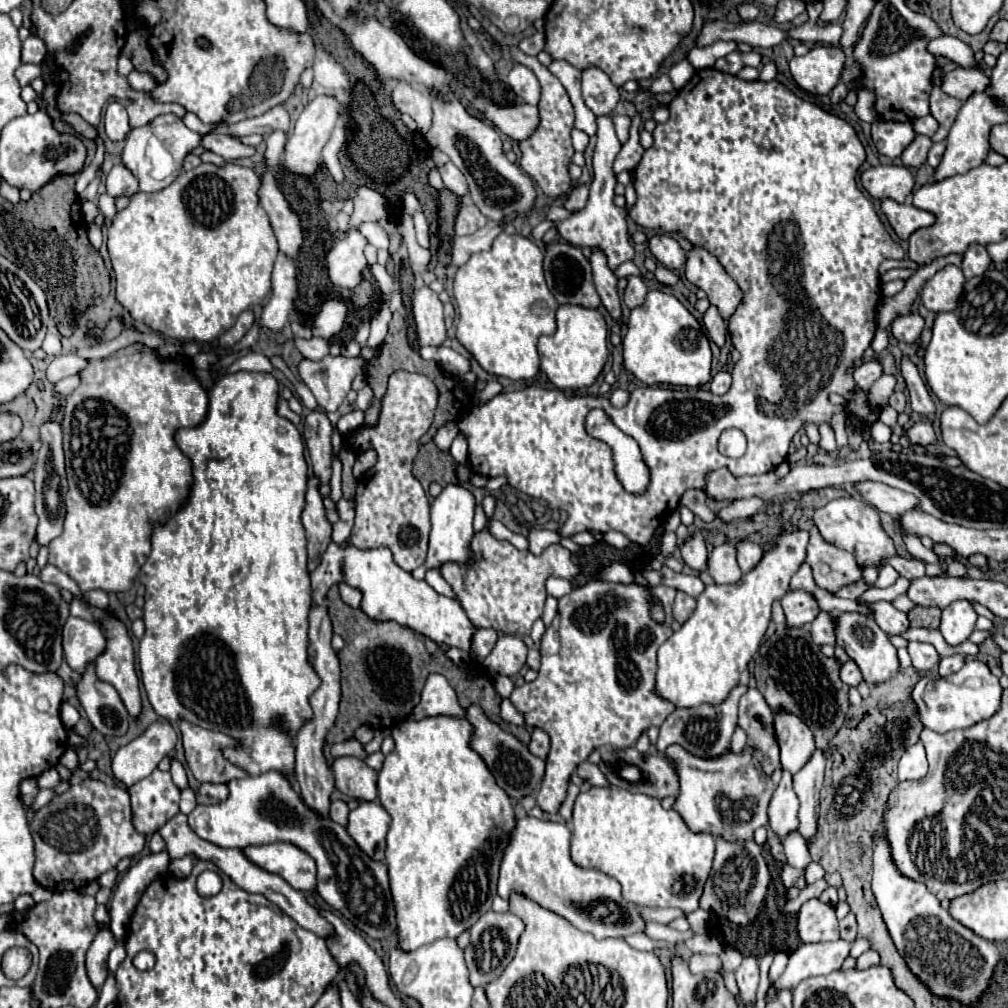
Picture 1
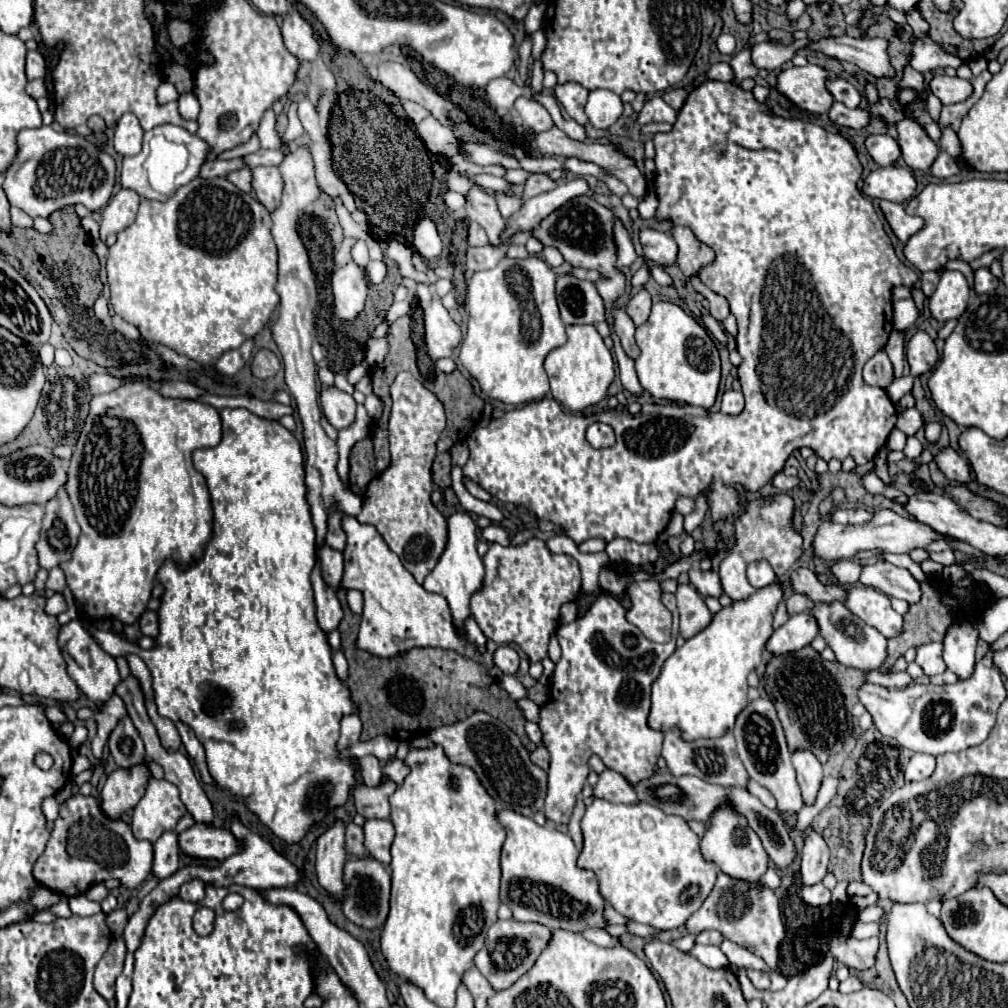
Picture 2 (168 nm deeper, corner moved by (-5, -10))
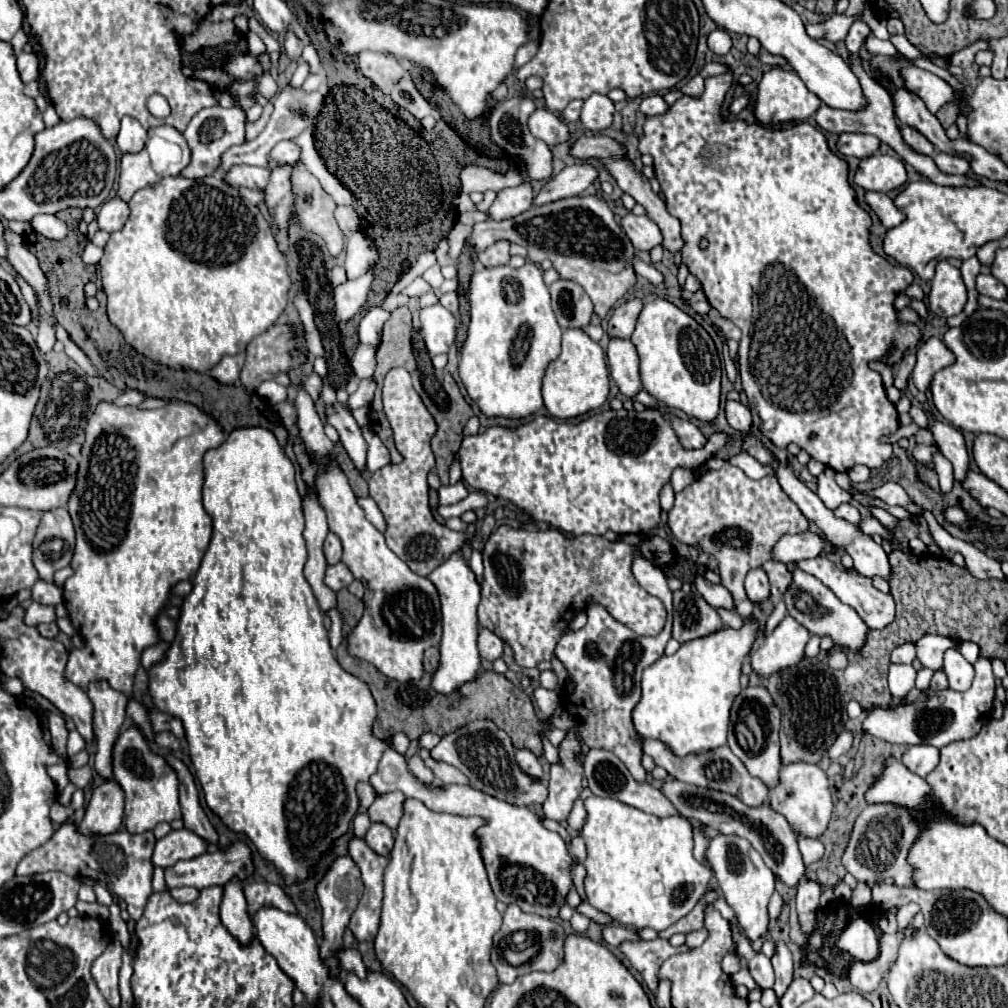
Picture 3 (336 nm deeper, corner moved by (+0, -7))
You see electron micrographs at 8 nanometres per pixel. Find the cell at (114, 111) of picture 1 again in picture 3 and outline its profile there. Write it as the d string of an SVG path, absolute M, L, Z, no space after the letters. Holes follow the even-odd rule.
M124 117L122 129L120 129L116 141L118 141L118 147L122 153L138 153L144 149L146 129L134 117Z

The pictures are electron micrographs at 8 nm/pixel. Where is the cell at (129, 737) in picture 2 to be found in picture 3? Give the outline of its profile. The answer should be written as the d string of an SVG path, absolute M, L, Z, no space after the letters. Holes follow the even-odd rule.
M130 727L118 737L118 745L114 747L114 781L122 787L124 799L126 799L126 829L130 833L144 833L154 829L158 823L166 821L172 823L174 819L180 819L180 803L178 803L178 775L168 765L168 761L152 753L148 743L144 741L144 735Z

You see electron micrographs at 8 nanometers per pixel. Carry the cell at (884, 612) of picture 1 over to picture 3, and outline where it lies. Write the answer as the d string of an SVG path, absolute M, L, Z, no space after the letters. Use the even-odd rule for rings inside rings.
M818 555L818 557L814 557L814 559L806 559L806 561L798 563L798 567L804 569L806 573L818 577L826 587L830 587L830 589L836 593L836 597L838 597L842 603L854 607L856 613L860 615L860 619L862 619L870 629L884 629L890 621L894 621L894 599L890 597L890 593L878 591L878 589L872 585L872 581L870 581L868 577L860 575L854 567L842 569L842 567L838 567L836 563L832 563L826 555Z

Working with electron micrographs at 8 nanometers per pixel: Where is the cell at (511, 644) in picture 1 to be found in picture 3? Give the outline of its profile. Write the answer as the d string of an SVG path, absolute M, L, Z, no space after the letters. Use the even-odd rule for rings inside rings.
M480 627L480 631L478 631L478 651L480 651L482 659L492 663L494 659L502 657L502 647L504 647L504 643L498 635L494 635L492 631Z

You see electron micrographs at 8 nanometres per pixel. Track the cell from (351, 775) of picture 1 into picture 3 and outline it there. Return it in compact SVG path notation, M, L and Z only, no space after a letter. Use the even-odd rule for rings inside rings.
M388 793L386 797L376 797L372 807L368 809L370 821L378 821L388 825L392 831L396 831L402 813L404 813L404 801L406 797L402 793Z

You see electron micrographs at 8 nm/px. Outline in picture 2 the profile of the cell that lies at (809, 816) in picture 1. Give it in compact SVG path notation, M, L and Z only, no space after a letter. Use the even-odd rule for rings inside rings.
M807 828L805 846L801 852L801 882L817 884L823 880L829 862L829 846L825 838L815 832L815 828Z

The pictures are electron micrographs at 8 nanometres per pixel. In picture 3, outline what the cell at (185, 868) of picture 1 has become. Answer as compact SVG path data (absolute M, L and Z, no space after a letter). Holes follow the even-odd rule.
M178 887L178 889L172 889L170 895L178 903L194 903L198 899L198 889L194 889L194 887Z

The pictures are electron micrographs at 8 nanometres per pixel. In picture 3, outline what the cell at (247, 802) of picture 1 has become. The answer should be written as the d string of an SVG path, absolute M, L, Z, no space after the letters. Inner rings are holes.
M188 829L170 831L166 837L156 841L152 863L156 867L172 867L174 863L190 857L198 857L206 851L206 841L202 841L196 833L190 833Z

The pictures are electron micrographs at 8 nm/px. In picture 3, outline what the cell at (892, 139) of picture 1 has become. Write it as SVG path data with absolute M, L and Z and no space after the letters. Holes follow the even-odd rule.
M842 133L836 141L836 149L842 155L852 155L852 157L870 157L870 153L876 153L880 149L878 137L862 135L862 133Z

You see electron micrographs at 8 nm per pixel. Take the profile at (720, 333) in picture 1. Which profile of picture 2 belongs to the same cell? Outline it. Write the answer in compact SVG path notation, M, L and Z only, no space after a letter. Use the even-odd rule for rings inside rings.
M691 278L691 284L695 286L697 292L701 292L701 294L709 300L709 312L711 312L711 316L713 316L719 324L723 324L723 320L729 316L729 304L727 304L727 300L725 300L723 296L715 294L713 290L709 290L699 278Z

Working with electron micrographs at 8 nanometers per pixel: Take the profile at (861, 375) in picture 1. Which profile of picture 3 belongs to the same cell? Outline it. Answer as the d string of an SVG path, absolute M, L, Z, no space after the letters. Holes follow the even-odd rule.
M870 363L870 367L882 375L884 387L890 387L890 385L894 383L894 371L892 371L892 367L888 367L888 365L882 365L882 363Z

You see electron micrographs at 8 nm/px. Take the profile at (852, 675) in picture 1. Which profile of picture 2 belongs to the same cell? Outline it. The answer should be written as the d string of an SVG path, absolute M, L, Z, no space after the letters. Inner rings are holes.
M991 650L975 664L975 672L969 678L957 680L951 686L913 682L897 690L887 690L877 684L863 684L859 688L859 702L871 712L873 724L883 736L897 738L903 748L933 756L981 744L993 730L995 714L1003 700L1005 688L999 668L991 662Z

